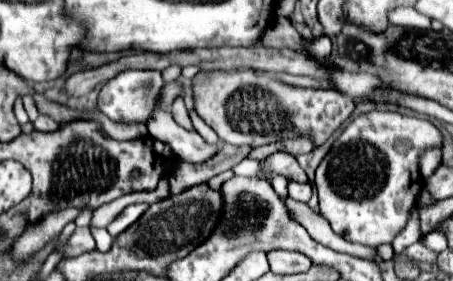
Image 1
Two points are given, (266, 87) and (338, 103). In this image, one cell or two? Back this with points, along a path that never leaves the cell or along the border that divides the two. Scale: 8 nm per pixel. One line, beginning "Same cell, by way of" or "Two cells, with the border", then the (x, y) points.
Same cell, by way of (335, 100)

